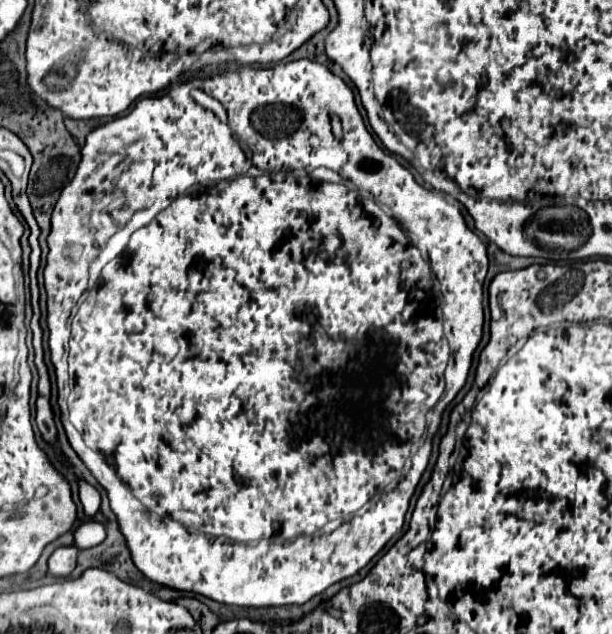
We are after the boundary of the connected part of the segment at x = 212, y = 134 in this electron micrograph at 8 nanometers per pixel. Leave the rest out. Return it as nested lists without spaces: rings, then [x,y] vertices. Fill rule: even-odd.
[[[298,59],[298,61],[290,61],[290,63],[278,63],[278,65],[272,65],[272,67],[264,67],[264,69],[254,69],[254,67],[244,67],[244,65],[234,65],[232,69],[224,71],[224,73],[218,73],[218,75],[212,75],[212,77],[206,77],[206,79],[190,79],[186,83],[178,83],[174,85],[168,93],[160,95],[160,97],[144,97],[140,99],[134,109],[106,125],[100,125],[96,129],[92,129],[86,137],[86,143],[82,147],[82,159],[80,159],[80,165],[76,169],[76,175],[72,177],[70,185],[62,191],[56,207],[54,207],[54,213],[52,213],[52,229],[48,233],[48,247],[50,247],[50,253],[48,253],[48,261],[46,261],[46,267],[44,267],[44,285],[46,285],[46,293],[48,293],[48,319],[46,319],[46,325],[50,329],[50,337],[48,337],[48,345],[50,345],[50,357],[52,357],[52,365],[54,365],[56,382],[58,388],[58,405],[60,407],[60,419],[62,425],[64,425],[64,431],[66,431],[66,437],[68,437],[68,443],[72,445],[72,449],[78,453],[78,457],[86,463],[86,467],[92,471],[92,475],[96,477],[96,481],[108,491],[108,499],[110,499],[110,509],[112,513],[116,515],[118,519],[118,527],[122,531],[122,535],[126,537],[126,545],[130,549],[130,555],[132,555],[132,561],[134,565],[154,583],[160,583],[164,587],[170,587],[170,589],[178,589],[178,591],[188,591],[188,593],[198,593],[198,595],[204,595],[212,601],[218,601],[218,603],[226,603],[226,605],[240,605],[240,607],[280,607],[280,605],[304,605],[306,601],[310,601],[314,595],[320,595],[322,591],[326,591],[330,585],[342,581],[342,579],[348,579],[352,575],[356,575],[362,567],[366,567],[370,563],[370,559],[374,555],[378,555],[382,551],[382,547],[396,535],[400,533],[402,525],[404,525],[404,515],[408,511],[408,505],[410,505],[410,499],[416,491],[416,485],[422,477],[422,473],[426,471],[428,467],[428,461],[430,461],[430,453],[432,453],[432,437],[438,433],[438,427],[440,427],[440,419],[442,419],[442,413],[444,409],[452,403],[452,399],[456,397],[456,393],[466,385],[466,379],[468,379],[468,371],[470,371],[470,365],[472,365],[472,355],[476,351],[476,347],[480,345],[482,341],[482,323],[484,323],[484,313],[482,313],[482,285],[484,285],[484,279],[486,279],[486,271],[488,271],[488,257],[486,257],[486,245],[482,243],[482,239],[472,233],[468,227],[466,227],[466,221],[464,215],[461,213],[462,206],[460,203],[446,201],[440,193],[436,193],[436,189],[432,185],[442,185],[442,181],[446,181],[448,177],[444,175],[442,169],[436,169],[436,171],[426,171],[422,169],[420,164],[416,164],[418,167],[414,167],[412,163],[409,163],[406,159],[400,157],[400,155],[395,155],[390,153],[386,149],[380,149],[374,141],[374,137],[368,133],[364,121],[362,121],[362,115],[358,113],[358,107],[354,103],[354,95],[352,95],[352,89],[344,83],[344,79],[340,79],[338,75],[334,75],[328,67],[320,65],[320,63],[314,63],[310,59]],[[190,89],[202,89],[204,93],[216,97],[224,109],[228,111],[228,123],[224,125],[214,113],[204,113],[204,109],[200,105],[196,105],[196,101],[190,97]],[[332,113],[338,115],[340,123],[342,123],[342,139],[338,139],[334,133],[332,133]],[[112,261],[112,279],[104,281],[104,293],[106,297],[104,299],[86,299],[78,313],[74,315],[72,319],[72,337],[69,325],[66,325],[68,317],[70,317],[70,309],[75,307],[81,295],[86,291],[87,285],[92,289],[100,277],[100,271],[102,267]],[[430,275],[432,275],[433,282],[434,279],[438,277],[438,281],[442,281],[442,293],[444,293],[444,298],[442,303],[439,305],[441,309],[438,309],[438,303],[436,303],[436,297],[430,295]],[[451,345],[454,347],[454,367],[452,367],[452,375],[448,377],[448,383],[444,381],[444,371],[450,361],[453,361]],[[68,365],[70,365],[70,375],[74,379],[74,387],[72,391],[70,388],[70,378],[68,374]],[[424,431],[428,433],[425,440],[427,440],[422,449],[418,449],[418,453],[414,453],[414,461],[412,461],[412,467],[408,471],[408,475],[402,477],[402,467],[406,465],[406,457],[412,453],[412,441],[414,437],[420,439],[424,435]],[[322,433],[330,433],[330,437],[334,437],[332,443],[324,443],[322,439]]]

